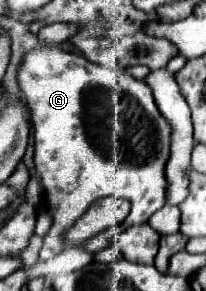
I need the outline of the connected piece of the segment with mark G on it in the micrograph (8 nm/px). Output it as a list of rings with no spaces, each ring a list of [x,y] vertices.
[[[43,45],[23,55],[19,63],[17,81],[31,109],[31,125],[35,129],[35,165],[43,183],[43,193],[45,193],[43,199],[55,209],[53,225],[43,239],[43,249],[39,253],[39,259],[55,257],[65,249],[67,245],[65,231],[73,227],[75,221],[97,199],[115,195],[131,203],[131,213],[127,215],[123,229],[147,223],[147,219],[165,205],[163,167],[169,157],[171,129],[169,123],[157,111],[151,89],[143,81],[135,79],[129,73],[119,73],[109,67],[95,65],[83,55]]]

